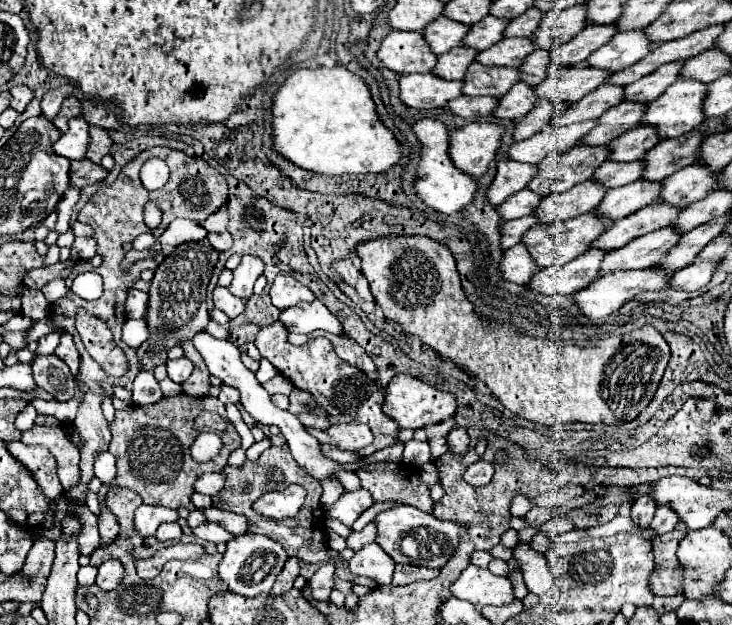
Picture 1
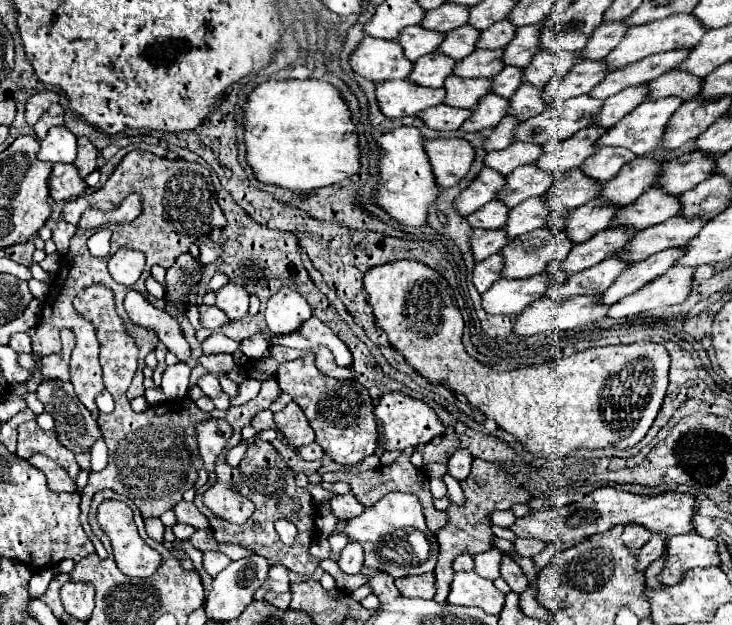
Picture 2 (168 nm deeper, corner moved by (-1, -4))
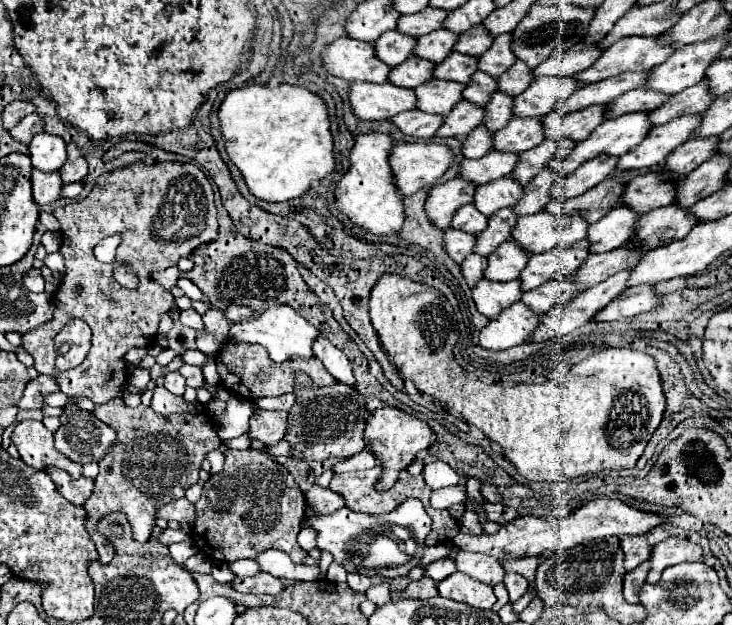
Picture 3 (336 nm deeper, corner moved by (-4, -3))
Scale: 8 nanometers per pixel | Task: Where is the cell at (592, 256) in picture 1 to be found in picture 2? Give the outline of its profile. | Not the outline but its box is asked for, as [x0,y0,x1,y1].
[481,276,551,316]

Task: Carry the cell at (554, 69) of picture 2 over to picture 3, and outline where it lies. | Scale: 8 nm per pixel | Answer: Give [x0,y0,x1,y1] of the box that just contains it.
[498,61,534,97]

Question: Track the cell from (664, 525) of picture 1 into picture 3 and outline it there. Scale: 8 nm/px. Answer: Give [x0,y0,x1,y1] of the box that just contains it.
[624,559,650,603]

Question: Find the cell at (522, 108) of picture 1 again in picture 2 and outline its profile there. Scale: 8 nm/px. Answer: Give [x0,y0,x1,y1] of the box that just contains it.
[459,94,507,132]

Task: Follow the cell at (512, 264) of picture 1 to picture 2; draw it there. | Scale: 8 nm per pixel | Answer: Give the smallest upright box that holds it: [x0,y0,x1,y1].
[473,254,499,292]

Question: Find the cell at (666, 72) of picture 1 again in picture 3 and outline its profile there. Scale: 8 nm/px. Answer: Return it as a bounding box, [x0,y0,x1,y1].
[542,105,606,141]

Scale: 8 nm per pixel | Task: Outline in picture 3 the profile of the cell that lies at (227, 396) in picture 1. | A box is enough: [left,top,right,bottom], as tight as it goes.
[178,364,206,389]

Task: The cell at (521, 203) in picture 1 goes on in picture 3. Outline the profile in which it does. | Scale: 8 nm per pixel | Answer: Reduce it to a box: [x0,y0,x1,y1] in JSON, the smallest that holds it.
[450,205,486,235]

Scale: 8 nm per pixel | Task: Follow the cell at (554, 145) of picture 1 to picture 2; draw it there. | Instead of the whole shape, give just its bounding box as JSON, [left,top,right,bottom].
[483,142,541,174]

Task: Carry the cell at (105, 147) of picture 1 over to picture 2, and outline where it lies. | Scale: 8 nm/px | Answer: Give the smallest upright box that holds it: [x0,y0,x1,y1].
[73,136,99,178]

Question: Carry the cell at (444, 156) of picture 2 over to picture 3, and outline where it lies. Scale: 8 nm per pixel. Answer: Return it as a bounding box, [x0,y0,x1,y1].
[390,143,454,195]

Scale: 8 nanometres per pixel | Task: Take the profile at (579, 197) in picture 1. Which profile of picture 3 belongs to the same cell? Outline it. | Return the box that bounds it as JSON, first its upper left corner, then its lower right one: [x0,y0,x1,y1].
[474,209,518,257]

